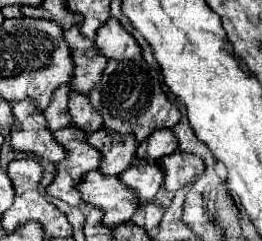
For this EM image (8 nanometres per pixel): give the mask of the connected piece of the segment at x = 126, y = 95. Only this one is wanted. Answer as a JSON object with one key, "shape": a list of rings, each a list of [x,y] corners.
{"shape":[[[135,58],[127,62],[109,60],[101,82],[91,90],[89,100],[93,108],[103,116],[103,128],[119,134],[131,134],[137,142],[143,142],[151,132],[161,128],[173,128],[181,112],[169,102],[159,84],[159,74],[145,60]]]}

